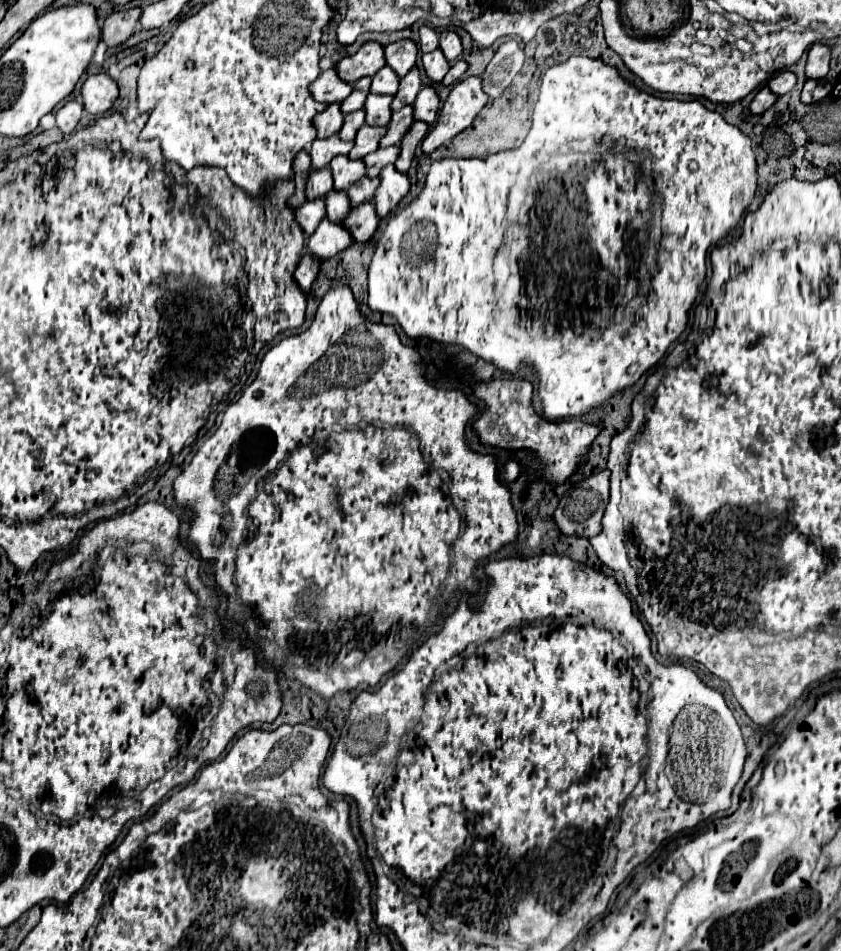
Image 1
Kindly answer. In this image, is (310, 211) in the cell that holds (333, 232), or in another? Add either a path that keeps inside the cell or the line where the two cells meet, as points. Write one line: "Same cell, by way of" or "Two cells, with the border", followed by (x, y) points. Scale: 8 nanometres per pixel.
Two cells, with the border (306, 237), (309, 237), (317, 229), (317, 226), (319, 226), (319, 224), (323, 221), (323, 218), (326, 217)

